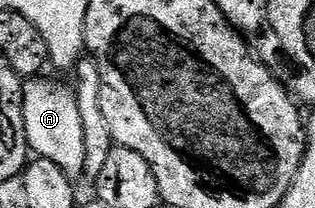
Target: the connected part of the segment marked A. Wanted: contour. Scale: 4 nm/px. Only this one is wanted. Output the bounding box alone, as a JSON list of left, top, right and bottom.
[23,78,85,179]

